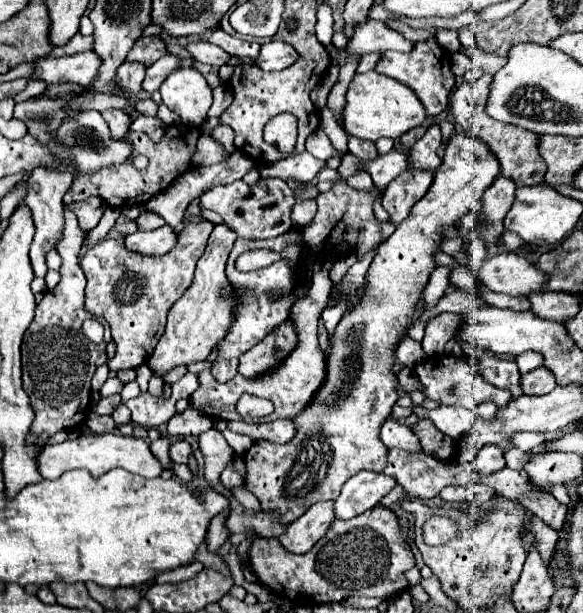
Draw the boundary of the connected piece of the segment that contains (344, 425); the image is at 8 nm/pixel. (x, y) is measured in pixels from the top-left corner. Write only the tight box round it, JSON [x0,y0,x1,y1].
[243,135,501,523]

